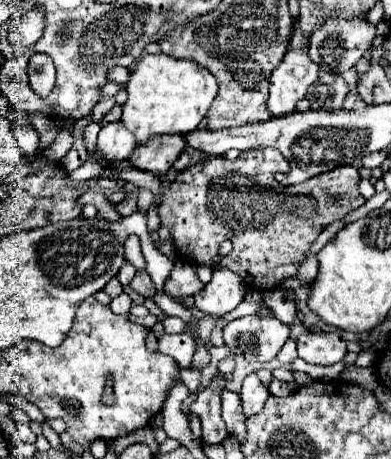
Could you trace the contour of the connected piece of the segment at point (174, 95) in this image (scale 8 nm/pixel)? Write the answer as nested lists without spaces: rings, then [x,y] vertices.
[[[144,54],[130,76],[126,90],[128,100],[122,106],[122,124],[136,136],[138,144],[144,144],[158,134],[192,132],[206,116],[206,110],[218,92],[218,82],[206,68],[192,60],[180,60],[166,54]]]

